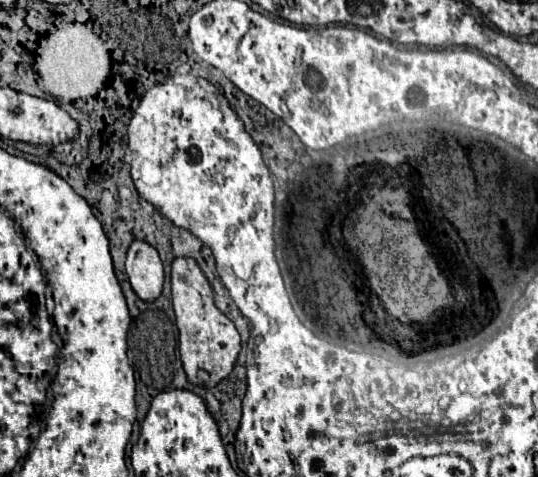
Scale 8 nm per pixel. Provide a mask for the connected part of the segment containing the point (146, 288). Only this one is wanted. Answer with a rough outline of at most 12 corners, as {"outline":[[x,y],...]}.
{"outline":[[135,240],[125,268],[141,300],[161,296],[165,272],[153,246]]}

